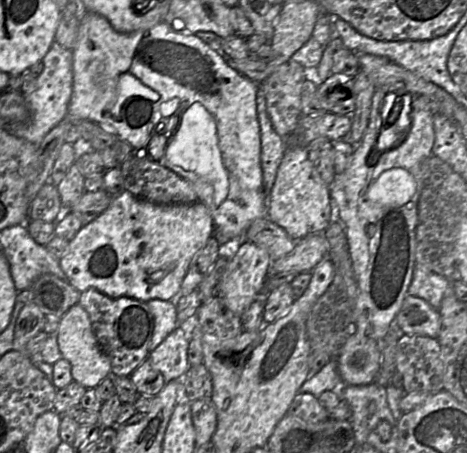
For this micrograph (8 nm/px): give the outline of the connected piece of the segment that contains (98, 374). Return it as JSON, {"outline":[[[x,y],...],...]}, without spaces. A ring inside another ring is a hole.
{"outline":[[[75,304],[60,318],[57,330],[57,342],[62,358],[69,361],[73,381],[85,388],[96,388],[111,374],[111,363],[101,350],[92,330],[89,315],[79,304]]]}

